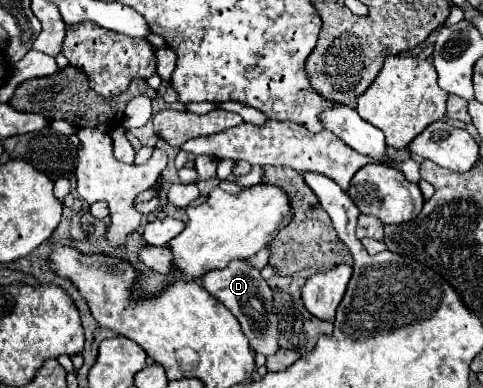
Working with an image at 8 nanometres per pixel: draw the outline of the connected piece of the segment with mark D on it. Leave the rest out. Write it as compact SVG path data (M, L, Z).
M234 259L224 269L208 271L202 277L202 285L212 297L222 301L234 313L234 317L242 325L242 333L246 335L250 347L256 353L262 353L268 357L278 351L278 343L276 343L278 323L276 323L276 315L272 311L272 291L268 287L268 283L262 279L258 269L254 269L246 259Z

